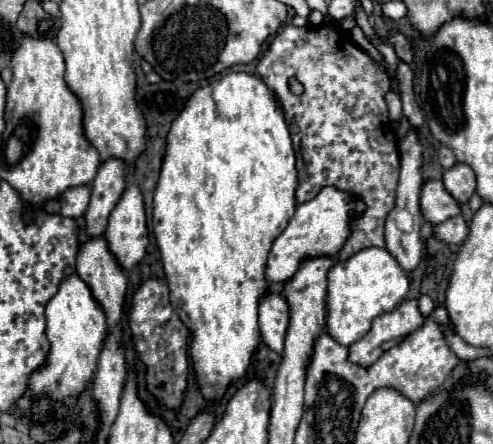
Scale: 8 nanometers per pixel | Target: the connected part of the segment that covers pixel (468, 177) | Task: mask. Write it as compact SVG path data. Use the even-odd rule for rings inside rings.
M455 164L443 172L443 184L459 204L465 204L475 192L475 172L467 164Z

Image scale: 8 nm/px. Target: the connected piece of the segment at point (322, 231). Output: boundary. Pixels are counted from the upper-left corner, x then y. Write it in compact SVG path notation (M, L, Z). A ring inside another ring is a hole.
M323 188L311 202L299 204L295 210L295 216L287 224L287 228L277 236L269 250L265 278L267 282L285 282L289 280L299 262L303 262L309 256L333 256L341 250L345 240L349 238L349 220L351 212L361 214L365 210L365 204L357 198L351 198L349 194L337 190L337 188Z

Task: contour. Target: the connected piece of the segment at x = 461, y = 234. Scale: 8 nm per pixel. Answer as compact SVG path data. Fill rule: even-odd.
M455 216L443 224L437 224L435 236L447 244L463 244L465 238L469 236L469 226L463 220L463 216Z

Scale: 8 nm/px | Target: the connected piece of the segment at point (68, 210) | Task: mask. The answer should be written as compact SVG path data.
M73 186L59 194L59 204L61 204L61 214L69 218L79 218L87 206L89 206L89 186Z

